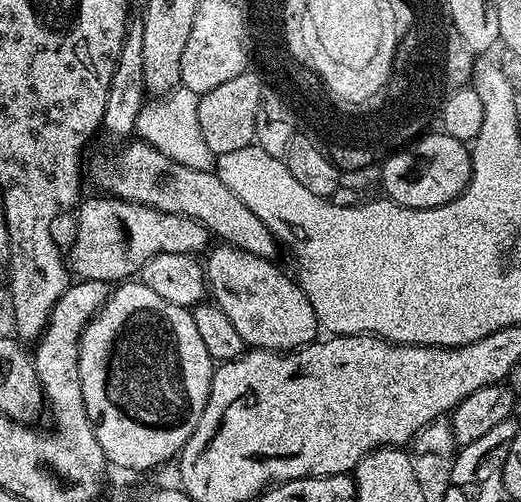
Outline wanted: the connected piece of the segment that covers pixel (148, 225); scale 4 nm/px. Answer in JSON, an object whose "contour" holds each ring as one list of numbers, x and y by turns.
{"contour":[[86,198,75,211,77,232,73,235,73,248,70,251,68,248,67,251,67,266,77,279,94,279,117,285,122,281,132,280,140,272,141,267,147,265,147,261,151,261,151,257,155,257,159,253,183,253,196,256,210,246,209,230,198,219,175,213,163,213,156,211,154,207,132,203,126,199,101,198,105,199]]}

